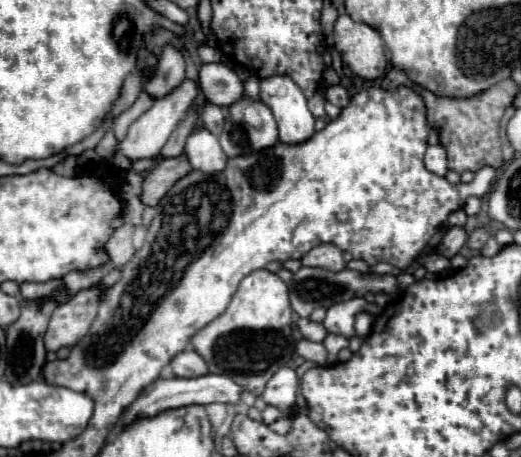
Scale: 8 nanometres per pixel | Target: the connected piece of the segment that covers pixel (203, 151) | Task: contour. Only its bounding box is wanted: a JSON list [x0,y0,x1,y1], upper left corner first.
[185,124,227,174]

